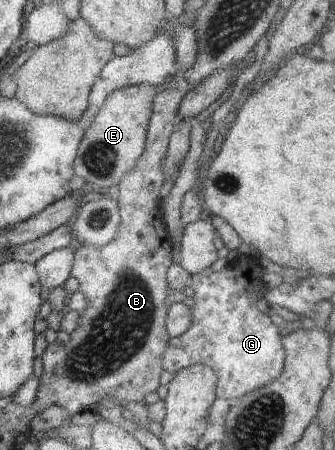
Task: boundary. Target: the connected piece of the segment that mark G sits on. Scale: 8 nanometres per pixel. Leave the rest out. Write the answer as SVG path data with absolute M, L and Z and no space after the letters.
M239 256L222 270L213 272L212 269L203 270L201 273L191 275L190 286L194 290L194 305L190 307L192 314L191 323L186 333L179 337L170 337L166 344L166 352L162 356L162 368L166 372L175 374L183 368L195 364L206 365L218 376L215 394L217 398L240 398L246 392L252 392L258 386L268 384L280 372L285 361L285 350L282 346L283 333L279 327L272 323L270 317L260 311L254 302L262 297L261 277L263 269L253 257Z

